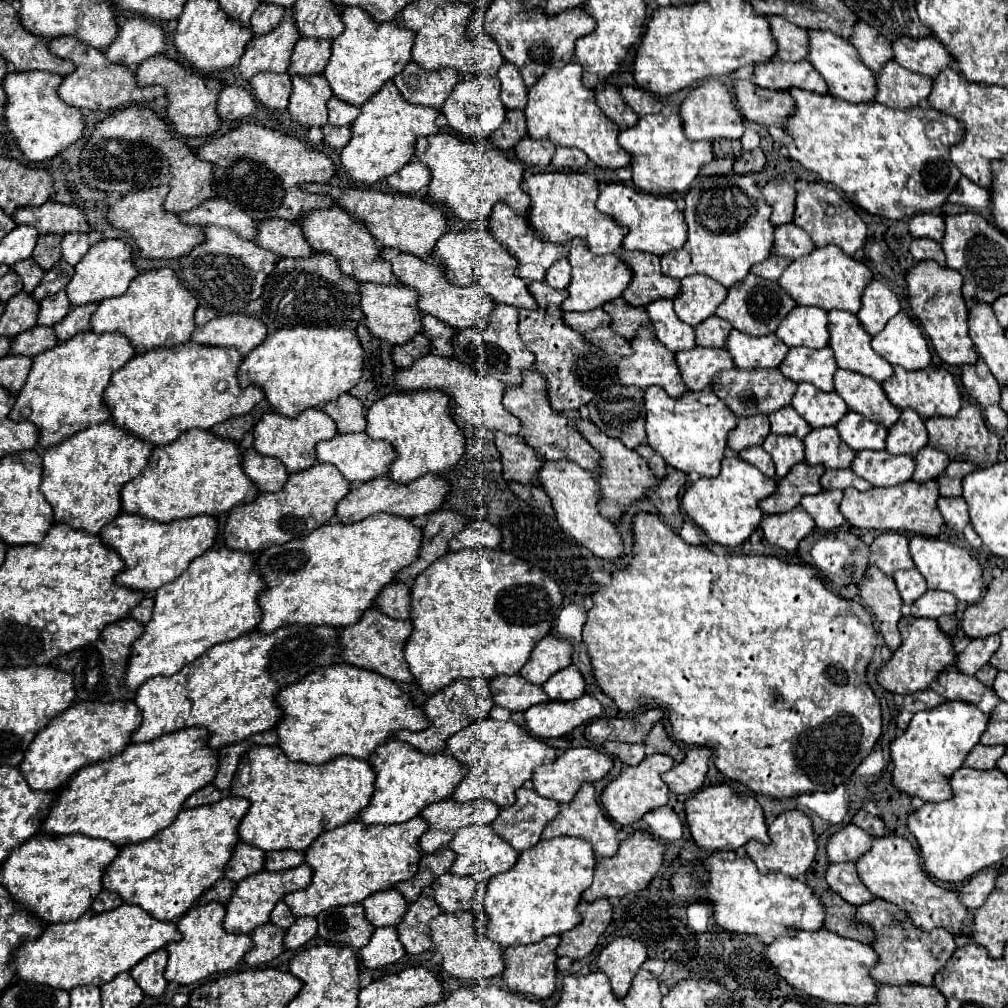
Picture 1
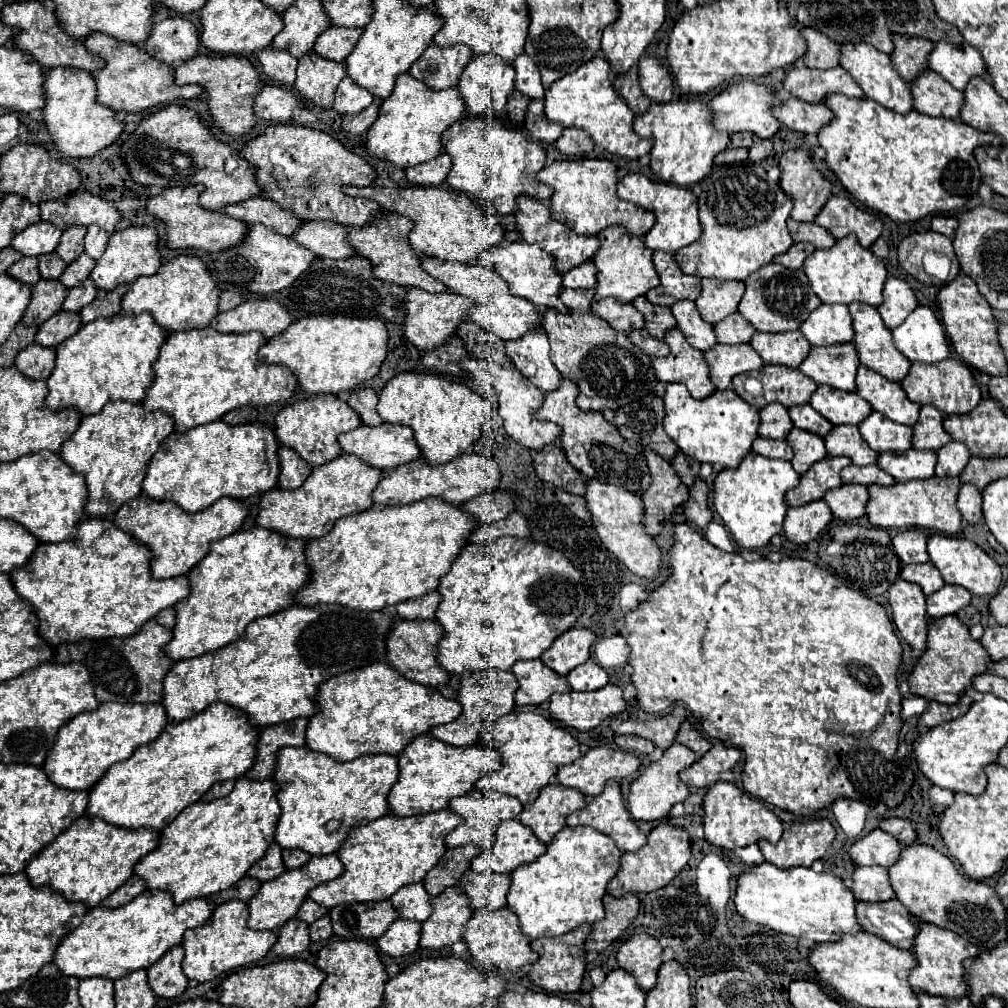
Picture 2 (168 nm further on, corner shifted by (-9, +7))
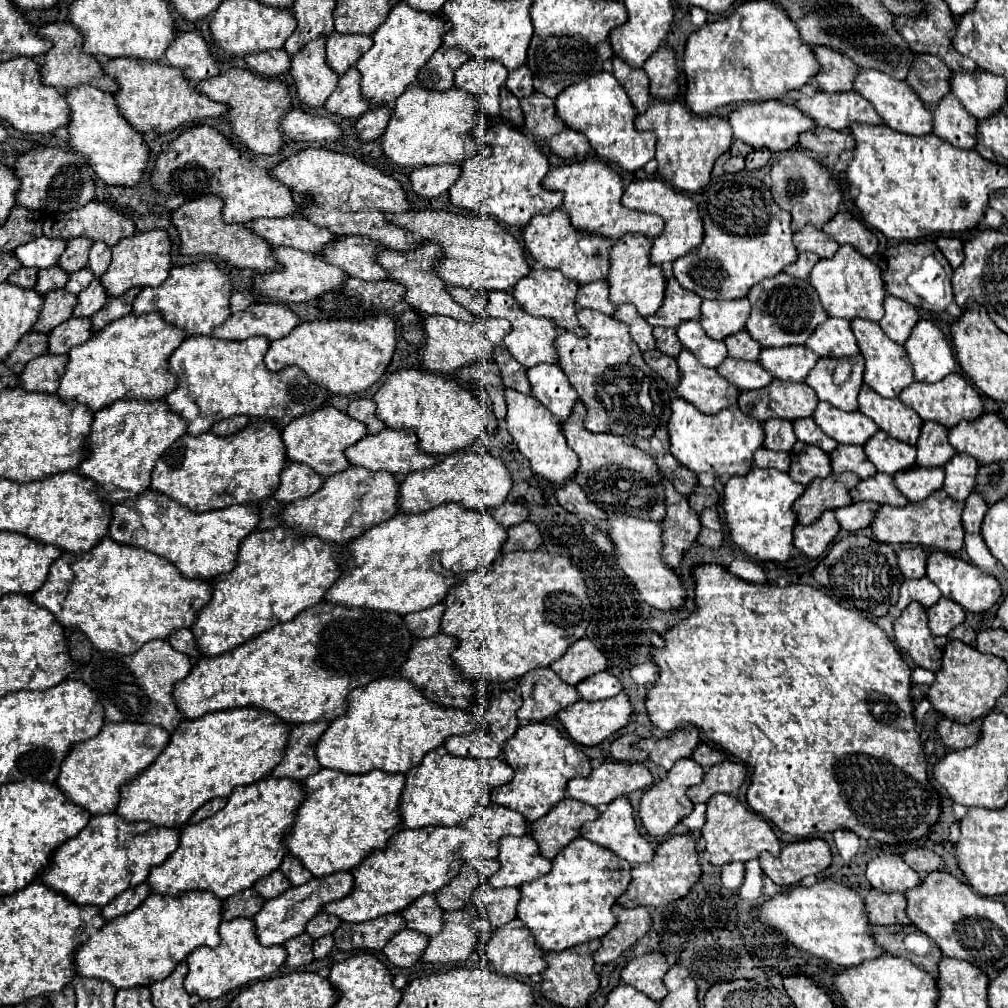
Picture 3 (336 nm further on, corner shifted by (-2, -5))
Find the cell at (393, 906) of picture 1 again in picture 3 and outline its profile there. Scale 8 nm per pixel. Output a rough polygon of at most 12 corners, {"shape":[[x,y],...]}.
{"shape":[[421,896],[401,912],[407,928],[425,936],[443,930],[443,908]]}

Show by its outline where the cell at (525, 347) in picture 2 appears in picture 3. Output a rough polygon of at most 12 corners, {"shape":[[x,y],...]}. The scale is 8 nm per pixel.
{"shape":[[557,364],[527,370],[533,396],[567,420],[579,394]]}

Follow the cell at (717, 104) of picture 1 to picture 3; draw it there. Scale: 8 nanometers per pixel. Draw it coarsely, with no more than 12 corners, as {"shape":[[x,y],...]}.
{"shape":[[779,100],[741,104],[735,138],[771,152],[797,148],[817,126]]}

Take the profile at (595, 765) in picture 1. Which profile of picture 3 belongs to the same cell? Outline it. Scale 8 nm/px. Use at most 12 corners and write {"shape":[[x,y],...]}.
{"shape":[[605,762],[573,778],[567,796],[595,808],[645,790],[653,774],[637,762]]}

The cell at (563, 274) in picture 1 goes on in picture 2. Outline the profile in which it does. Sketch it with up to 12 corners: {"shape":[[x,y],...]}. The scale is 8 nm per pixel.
{"shape":[[594,262],[562,274],[564,288],[594,288]]}

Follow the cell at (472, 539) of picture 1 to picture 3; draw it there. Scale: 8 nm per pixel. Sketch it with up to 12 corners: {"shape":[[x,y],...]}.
{"shape":[[533,522],[509,528],[503,552],[537,550],[543,544]]}

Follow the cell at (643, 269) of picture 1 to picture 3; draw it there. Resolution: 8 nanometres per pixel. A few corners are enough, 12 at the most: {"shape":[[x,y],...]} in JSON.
{"shape":[[675,278],[667,280],[663,306],[651,326],[677,328],[701,318],[701,298]]}

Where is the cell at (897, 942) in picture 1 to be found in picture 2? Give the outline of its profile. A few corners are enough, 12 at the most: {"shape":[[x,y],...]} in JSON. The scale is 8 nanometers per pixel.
{"shape":[[920,920],[908,972],[914,990],[968,994],[962,960],[978,954],[956,932]]}

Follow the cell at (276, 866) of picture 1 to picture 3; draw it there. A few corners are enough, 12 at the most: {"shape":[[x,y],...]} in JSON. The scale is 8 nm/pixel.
{"shape":[[291,856],[283,858],[279,870],[293,886],[307,884],[313,874]]}

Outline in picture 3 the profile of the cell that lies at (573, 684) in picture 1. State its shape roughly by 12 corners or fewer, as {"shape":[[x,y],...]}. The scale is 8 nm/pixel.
{"shape":[[611,672],[577,684],[583,700],[607,700],[623,690]]}

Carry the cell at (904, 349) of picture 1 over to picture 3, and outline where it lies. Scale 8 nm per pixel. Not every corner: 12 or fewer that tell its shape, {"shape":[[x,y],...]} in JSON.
{"shape":[[919,320],[907,344],[917,382],[957,366],[949,340]]}

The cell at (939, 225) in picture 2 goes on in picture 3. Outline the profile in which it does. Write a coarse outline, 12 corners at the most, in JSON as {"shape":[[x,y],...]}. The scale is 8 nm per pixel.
{"shape":[[939,238],[937,246],[953,270],[963,264],[963,242]]}

